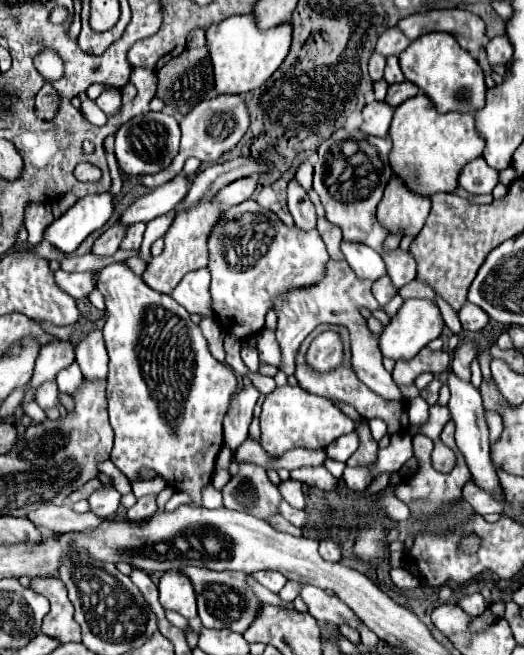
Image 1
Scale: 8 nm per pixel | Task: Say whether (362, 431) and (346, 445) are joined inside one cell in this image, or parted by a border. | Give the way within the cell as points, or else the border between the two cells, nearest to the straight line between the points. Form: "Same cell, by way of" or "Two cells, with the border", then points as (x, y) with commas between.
Two cells, with the border (345, 464), (345, 462), (354, 454), (354, 451), (356, 451), (356, 449), (359, 447), (358, 436), (354, 431)

